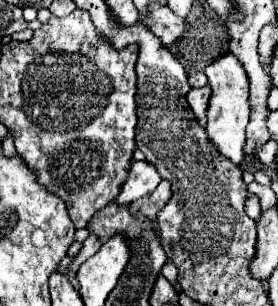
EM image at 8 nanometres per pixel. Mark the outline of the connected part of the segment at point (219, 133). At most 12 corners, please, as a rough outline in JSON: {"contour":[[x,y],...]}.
{"contour":[[231,53],[207,65],[207,137],[239,165],[249,79]]}

